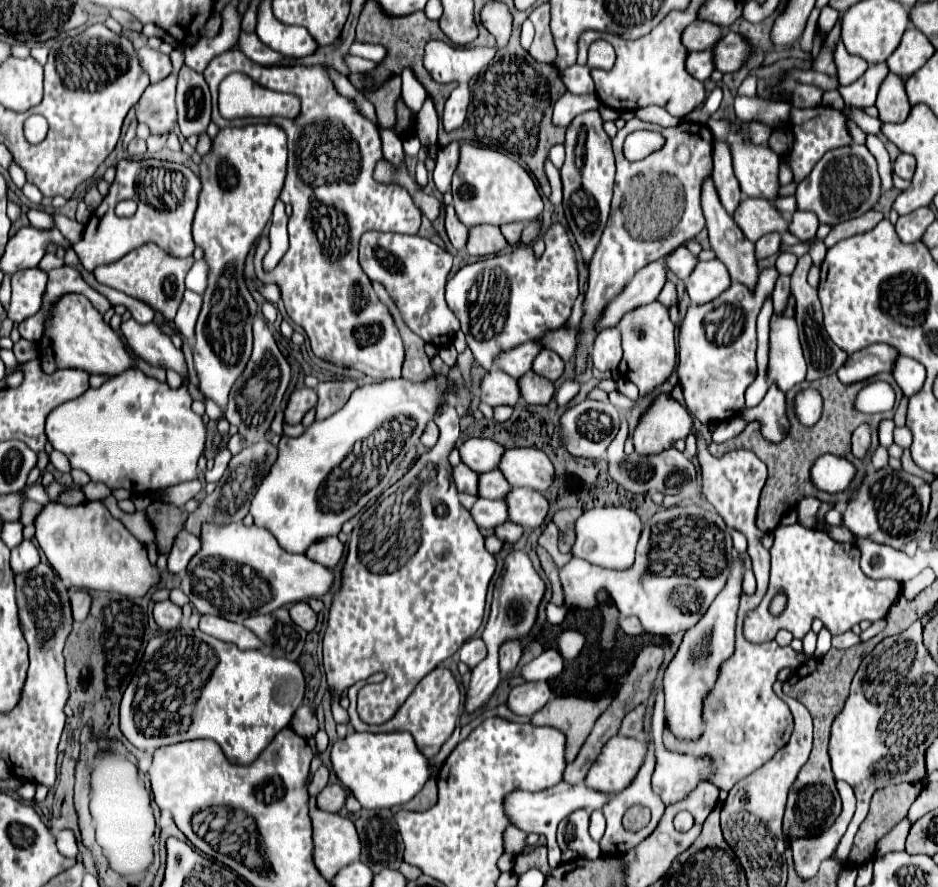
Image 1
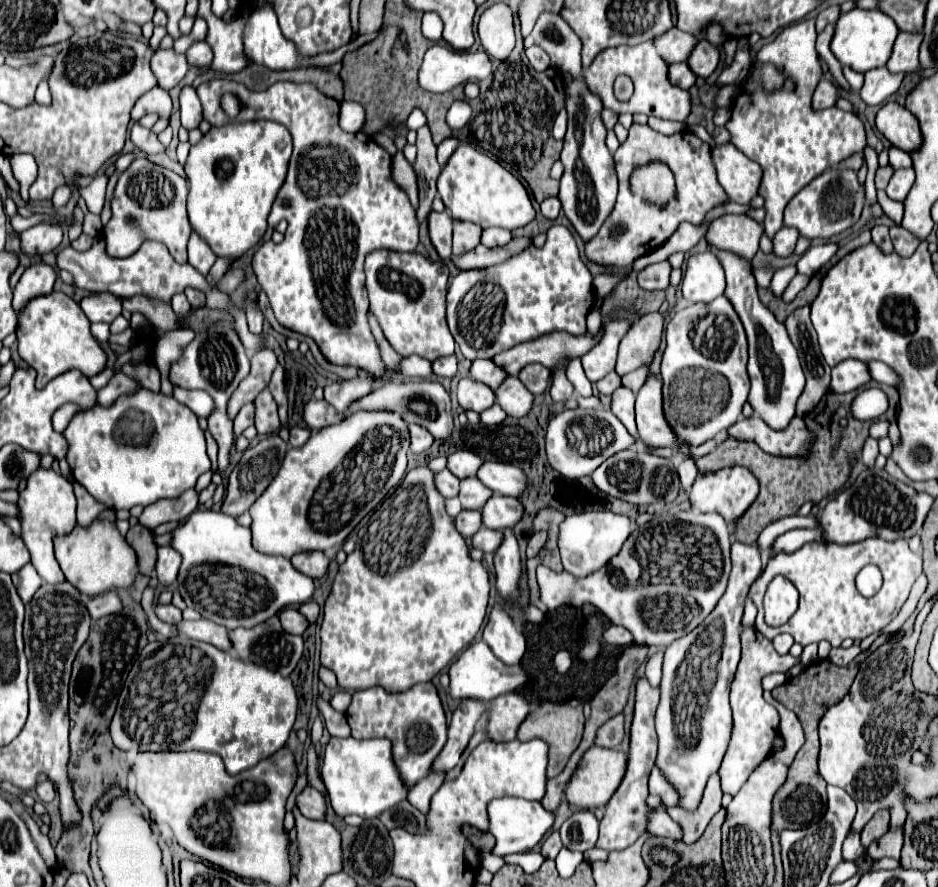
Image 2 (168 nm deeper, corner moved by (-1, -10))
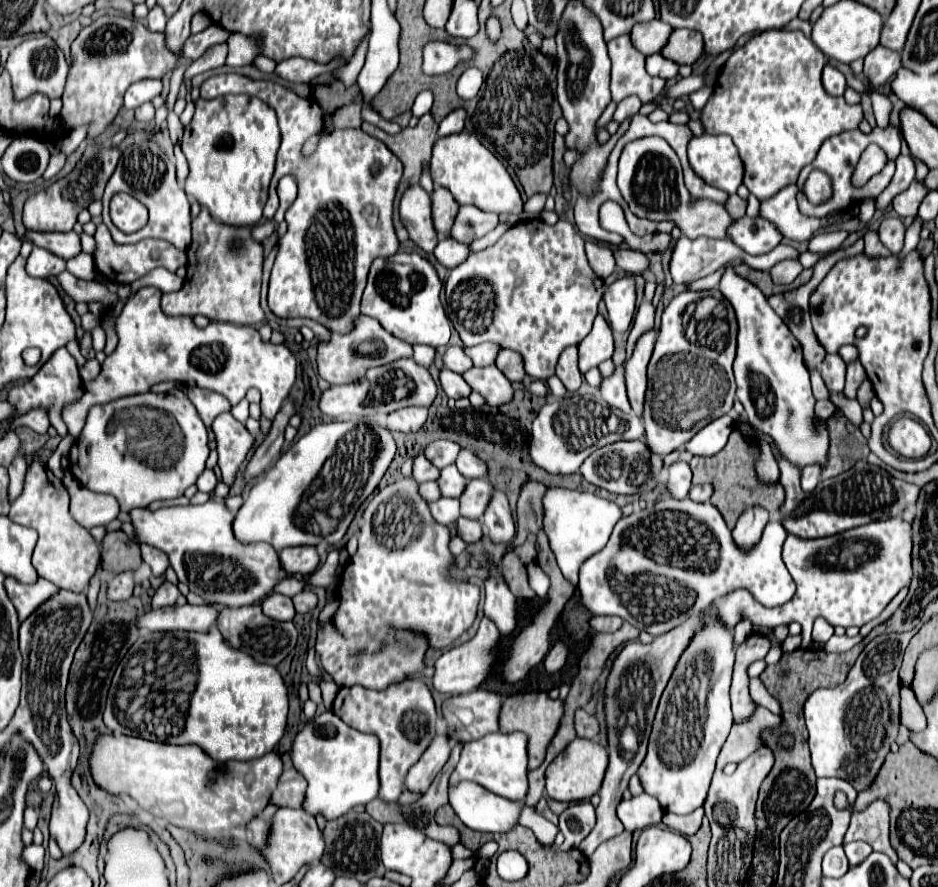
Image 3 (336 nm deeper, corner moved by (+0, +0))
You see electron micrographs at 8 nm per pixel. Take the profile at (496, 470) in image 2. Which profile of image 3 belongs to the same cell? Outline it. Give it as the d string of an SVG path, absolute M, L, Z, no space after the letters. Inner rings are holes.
M460 450L458 452L458 458L456 458L456 466L460 470L460 474L466 478L466 480L472 480L472 478L486 478L486 464L476 456L472 454L470 450Z

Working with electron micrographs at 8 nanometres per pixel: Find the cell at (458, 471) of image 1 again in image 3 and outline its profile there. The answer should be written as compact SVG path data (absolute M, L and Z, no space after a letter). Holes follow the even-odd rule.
M418 454L416 458L414 458L414 466L412 466L412 478L416 480L416 482L428 482L428 480L436 480L438 478L438 468L436 466L432 466L426 458L424 458L424 454Z

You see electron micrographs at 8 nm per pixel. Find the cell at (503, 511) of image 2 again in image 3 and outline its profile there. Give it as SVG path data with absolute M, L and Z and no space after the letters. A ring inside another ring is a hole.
M476 478L468 480L464 492L460 494L460 516L464 518L480 518L484 512L484 506L488 504L492 492L492 484L486 478Z

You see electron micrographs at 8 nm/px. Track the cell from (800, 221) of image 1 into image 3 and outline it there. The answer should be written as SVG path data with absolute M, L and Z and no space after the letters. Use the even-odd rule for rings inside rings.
M742 216L732 226L728 226L726 236L742 248L746 254L766 254L774 246L780 244L780 232L776 232L776 226L772 222L766 222L764 218L750 218Z

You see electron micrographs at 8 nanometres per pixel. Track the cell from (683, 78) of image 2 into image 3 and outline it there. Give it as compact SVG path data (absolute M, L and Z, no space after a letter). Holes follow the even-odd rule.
M652 54L646 58L646 70L648 70L648 74L654 74L654 76L668 80L678 74L678 64L664 60L660 54Z

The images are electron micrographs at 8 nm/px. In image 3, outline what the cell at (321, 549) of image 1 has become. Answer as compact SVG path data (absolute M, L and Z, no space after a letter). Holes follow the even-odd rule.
M314 546L284 548L280 552L280 566L288 574L312 574L318 568L318 552Z

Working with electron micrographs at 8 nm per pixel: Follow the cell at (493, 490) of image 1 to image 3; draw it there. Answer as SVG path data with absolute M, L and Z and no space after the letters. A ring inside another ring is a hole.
M454 464L440 470L440 478L436 480L436 484L440 488L440 494L448 496L448 498L458 498L460 490L464 490L464 486L466 486L462 474L456 470Z

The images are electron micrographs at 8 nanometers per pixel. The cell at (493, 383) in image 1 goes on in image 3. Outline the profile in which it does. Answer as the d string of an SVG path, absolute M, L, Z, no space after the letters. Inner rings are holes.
M442 368L442 370L440 370L438 382L440 382L440 386L442 386L442 390L444 390L444 394L446 394L448 398L454 398L454 400L456 400L456 398L466 398L466 396L470 394L468 384L462 382L460 374L456 374L456 372L448 370L448 368Z

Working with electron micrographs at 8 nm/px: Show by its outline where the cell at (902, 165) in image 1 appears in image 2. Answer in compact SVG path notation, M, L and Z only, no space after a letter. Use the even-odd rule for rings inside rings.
M903 168L903 170L895 170L893 178L889 180L887 186L887 194L893 200L905 200L905 196L909 194L911 186L915 180L915 170L913 168Z

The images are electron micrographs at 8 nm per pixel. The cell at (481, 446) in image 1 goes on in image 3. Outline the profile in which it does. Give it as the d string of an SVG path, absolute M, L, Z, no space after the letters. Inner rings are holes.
M434 440L424 448L424 456L436 466L436 468L444 468L448 464L454 464L456 454L458 454L460 446L452 440Z

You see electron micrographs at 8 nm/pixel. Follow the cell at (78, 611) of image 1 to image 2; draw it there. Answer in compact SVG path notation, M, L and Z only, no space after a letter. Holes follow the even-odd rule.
M109 592L109 594L101 594L101 596L95 596L87 602L87 612L91 616L91 620L97 620L101 616L107 616L107 614L115 614L121 610L121 600L115 592Z

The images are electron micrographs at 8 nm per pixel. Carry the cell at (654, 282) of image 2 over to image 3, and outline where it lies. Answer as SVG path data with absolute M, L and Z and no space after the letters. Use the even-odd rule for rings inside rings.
M616 248L614 250L614 260L620 270L626 274L640 274L642 270L648 268L648 260L642 252L630 250L630 248Z

